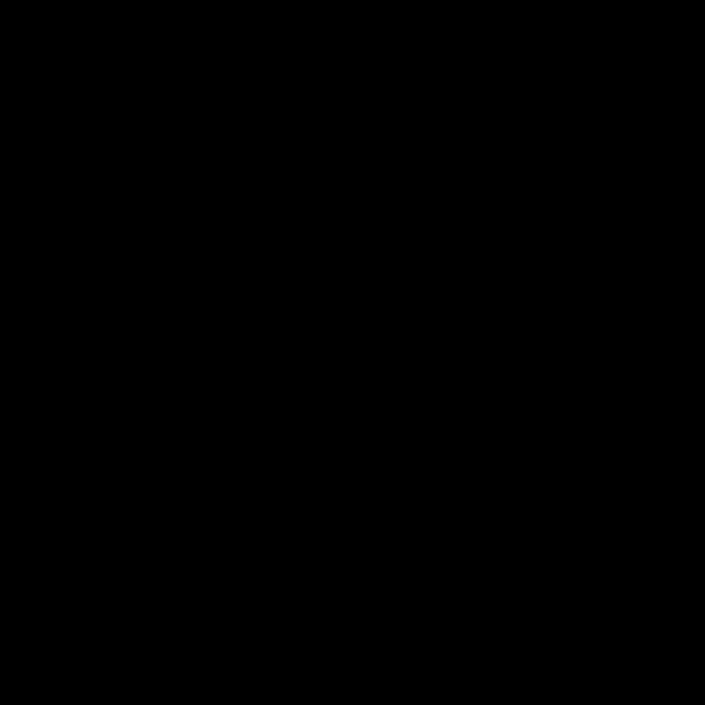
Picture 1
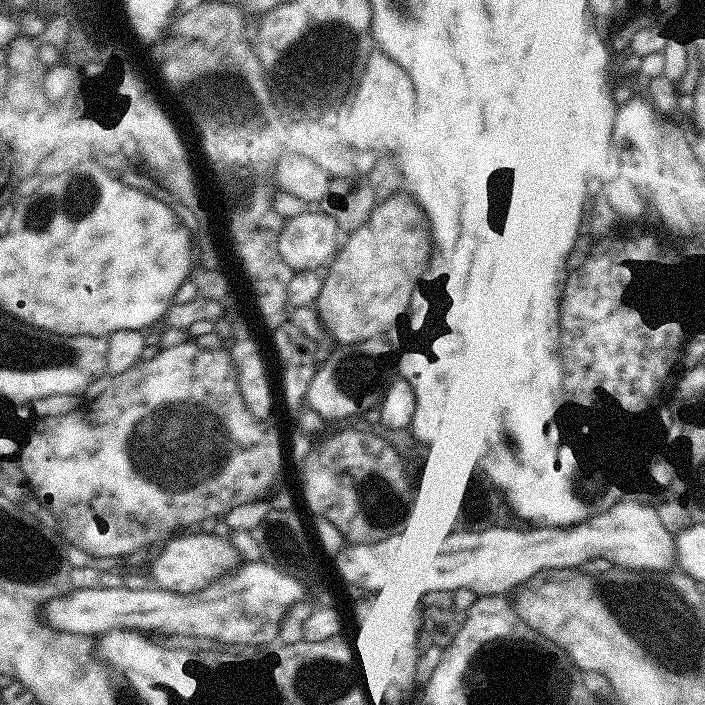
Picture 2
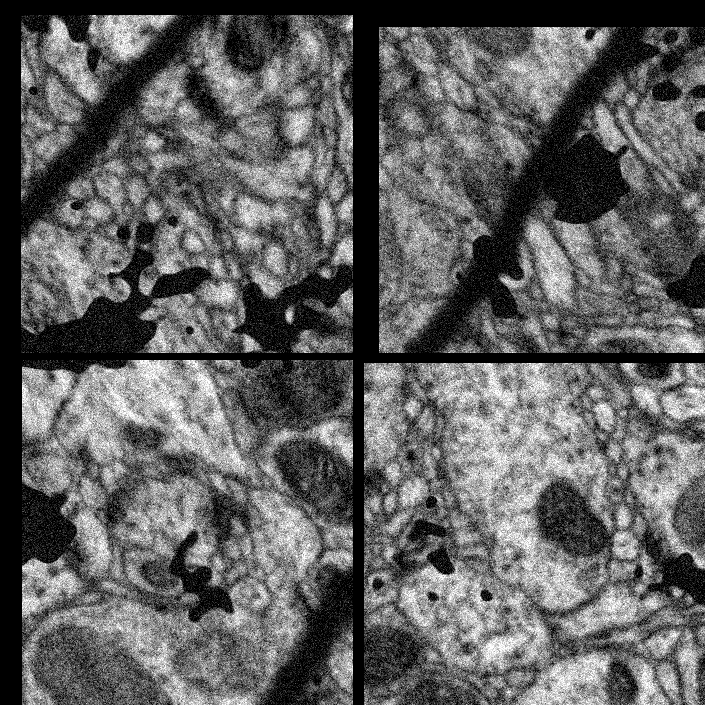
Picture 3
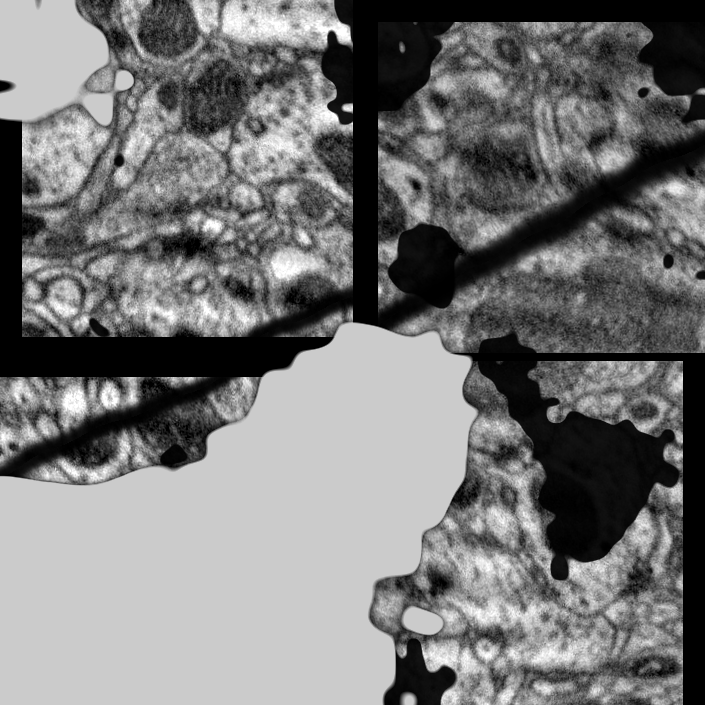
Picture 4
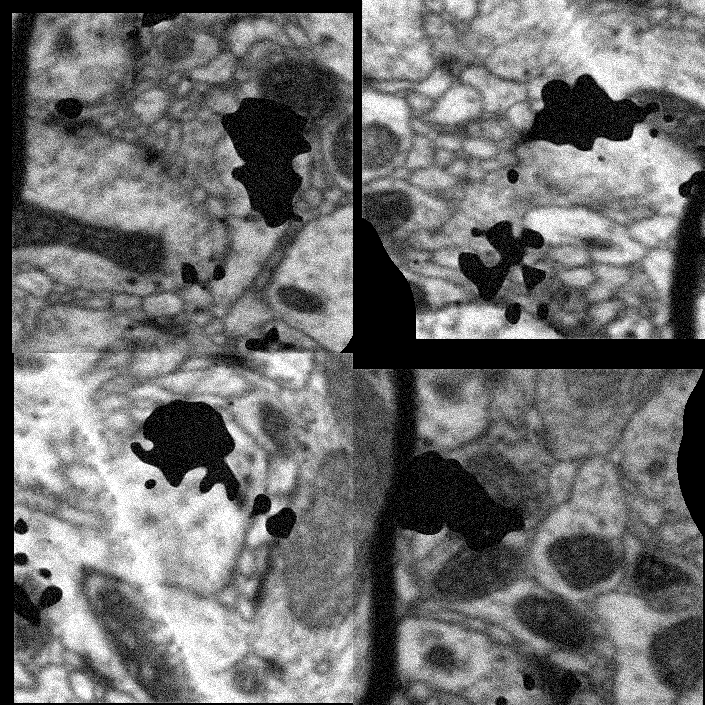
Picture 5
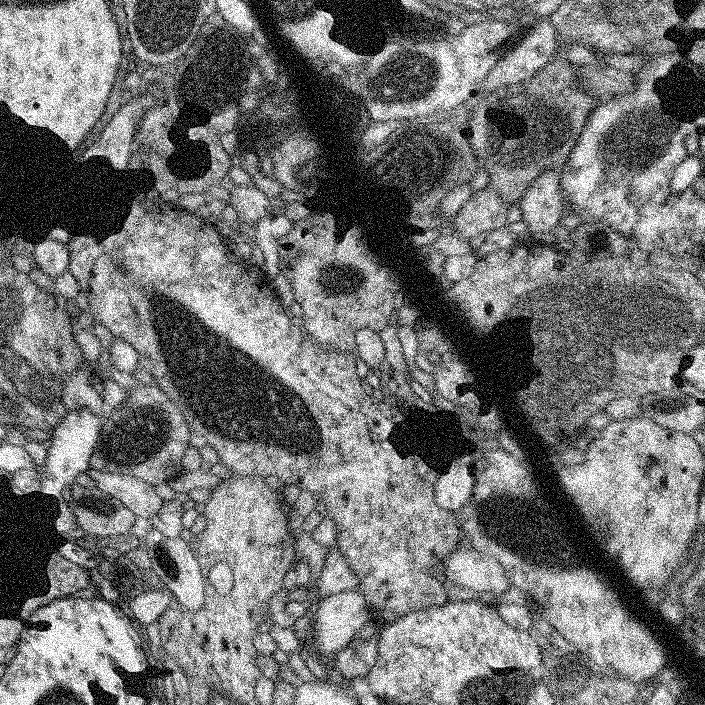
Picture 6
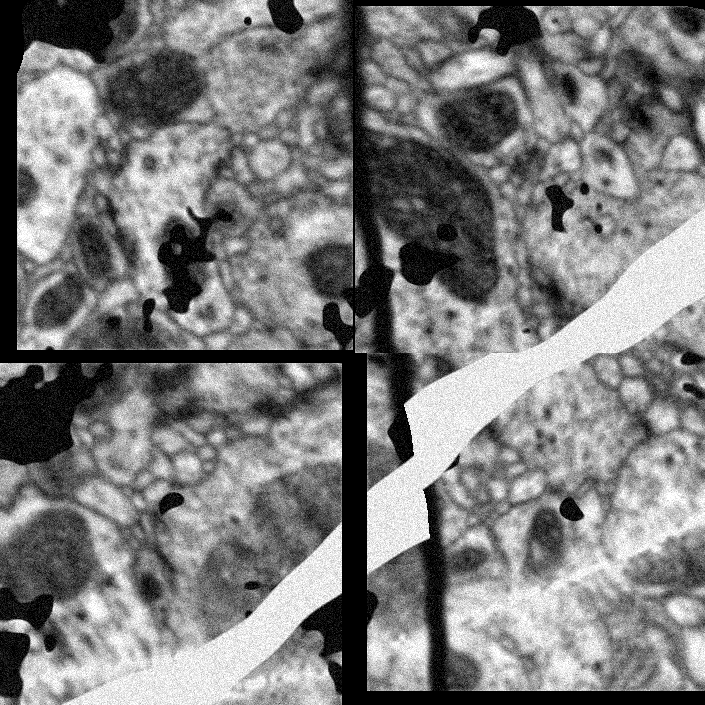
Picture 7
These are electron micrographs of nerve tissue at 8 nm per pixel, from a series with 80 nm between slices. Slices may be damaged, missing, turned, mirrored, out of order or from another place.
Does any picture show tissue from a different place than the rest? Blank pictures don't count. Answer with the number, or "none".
2

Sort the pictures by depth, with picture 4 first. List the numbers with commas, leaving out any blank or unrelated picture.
4, 7, 6, 5, 3

